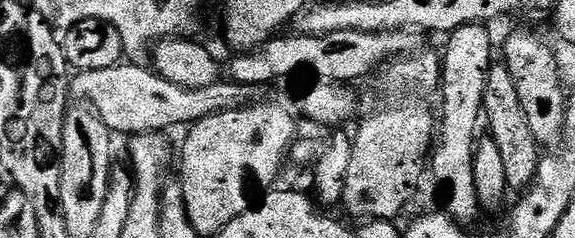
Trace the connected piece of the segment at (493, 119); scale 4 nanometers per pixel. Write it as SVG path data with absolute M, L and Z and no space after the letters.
M493 65L492 71L488 74L483 117L486 119L486 126L492 129L489 130L490 137L502 151L502 160L506 167L506 180L509 187L530 187L536 179L542 149L538 140L534 138L533 129L530 128L530 123L526 118L526 108L522 104L516 81L507 65Z

